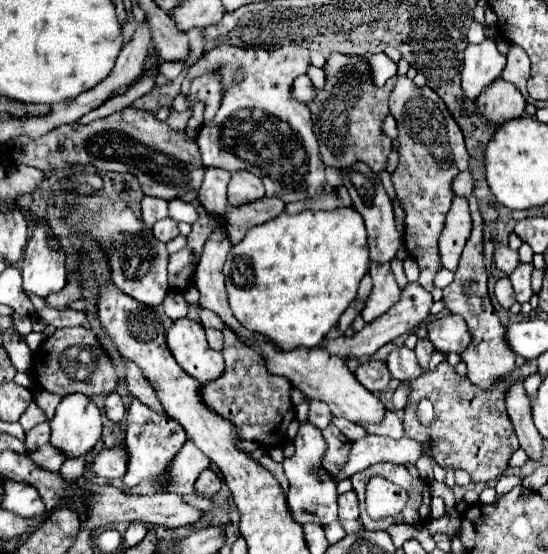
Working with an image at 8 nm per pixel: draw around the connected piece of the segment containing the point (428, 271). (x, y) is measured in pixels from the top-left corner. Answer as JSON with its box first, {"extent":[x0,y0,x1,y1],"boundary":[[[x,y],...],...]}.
{"extent":[389,75,469,291],"boundary":[[[397,75],[397,83],[391,91],[389,97],[389,111],[397,121],[397,129],[399,129],[399,165],[395,169],[395,173],[391,175],[397,199],[401,203],[401,207],[405,209],[405,233],[403,233],[403,241],[405,241],[405,251],[409,253],[411,259],[417,261],[421,275],[419,275],[419,283],[427,289],[433,291],[433,279],[437,275],[437,271],[441,269],[441,255],[439,255],[439,237],[443,233],[445,227],[445,215],[451,209],[451,201],[455,197],[453,193],[453,179],[467,169],[469,163],[469,153],[465,149],[465,139],[463,139],[463,131],[459,129],[457,121],[453,119],[453,115],[449,113],[447,105],[443,103],[443,99],[431,89],[431,87],[417,87],[407,75]]]}

